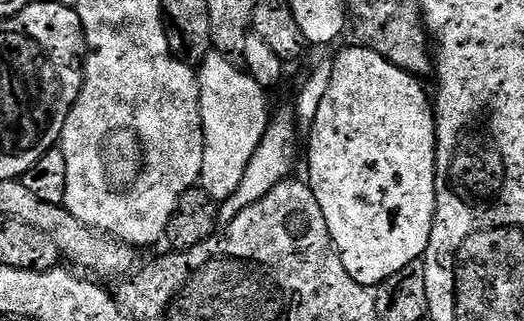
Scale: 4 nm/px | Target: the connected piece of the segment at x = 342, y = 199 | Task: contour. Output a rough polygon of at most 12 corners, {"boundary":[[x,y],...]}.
{"boundary":[[364,46],[333,56],[306,171],[342,268],[419,262],[436,115]]}

